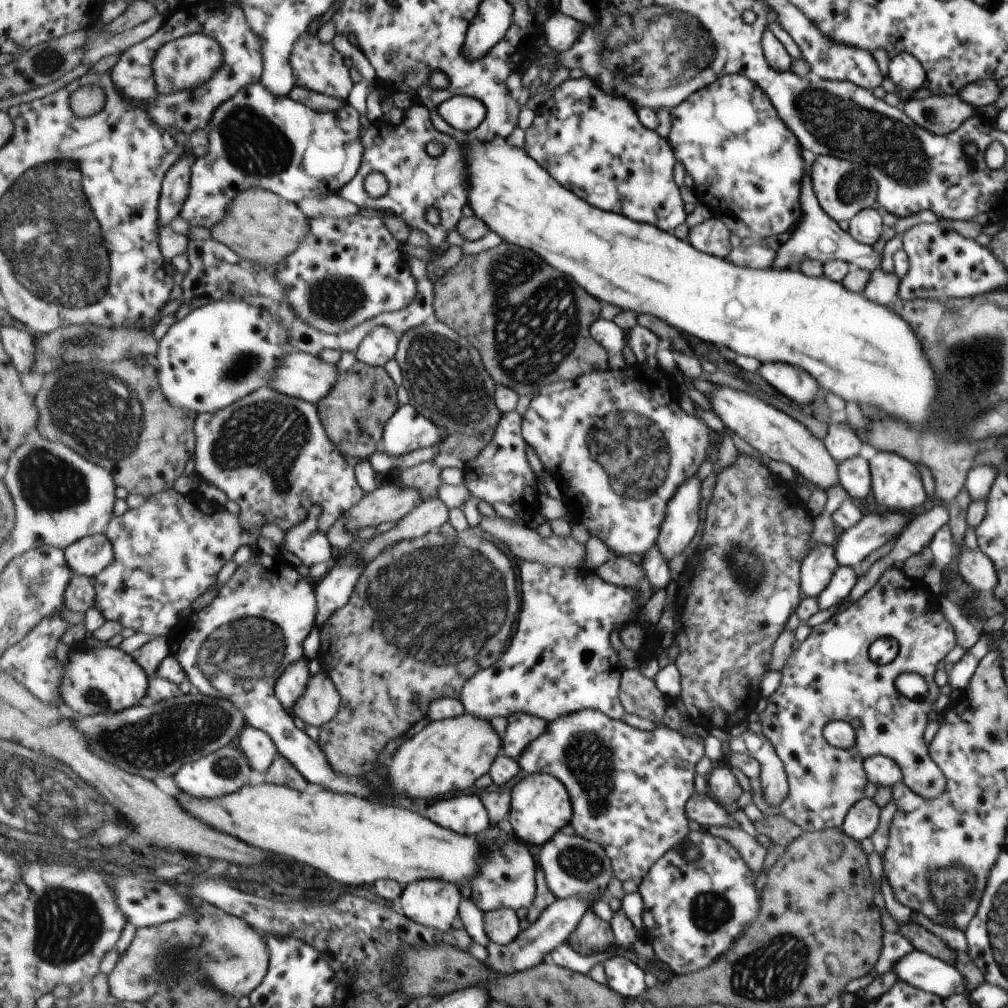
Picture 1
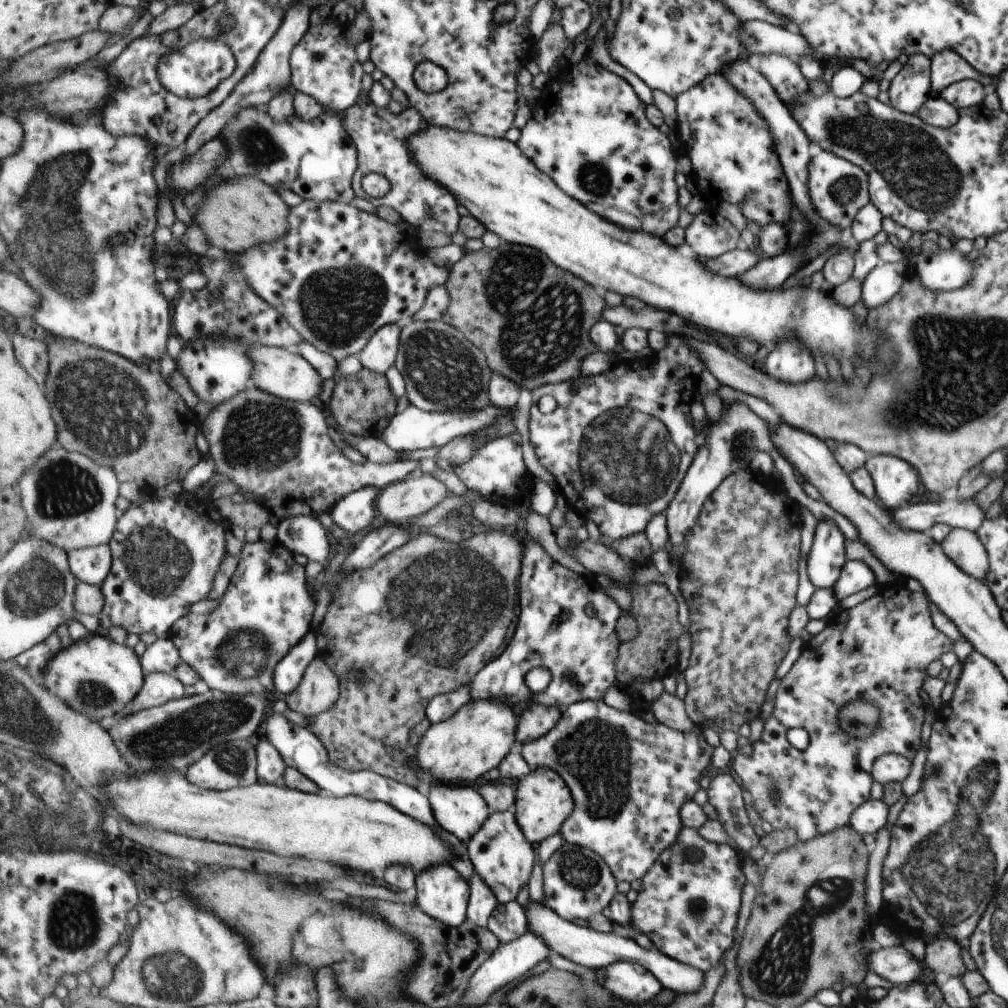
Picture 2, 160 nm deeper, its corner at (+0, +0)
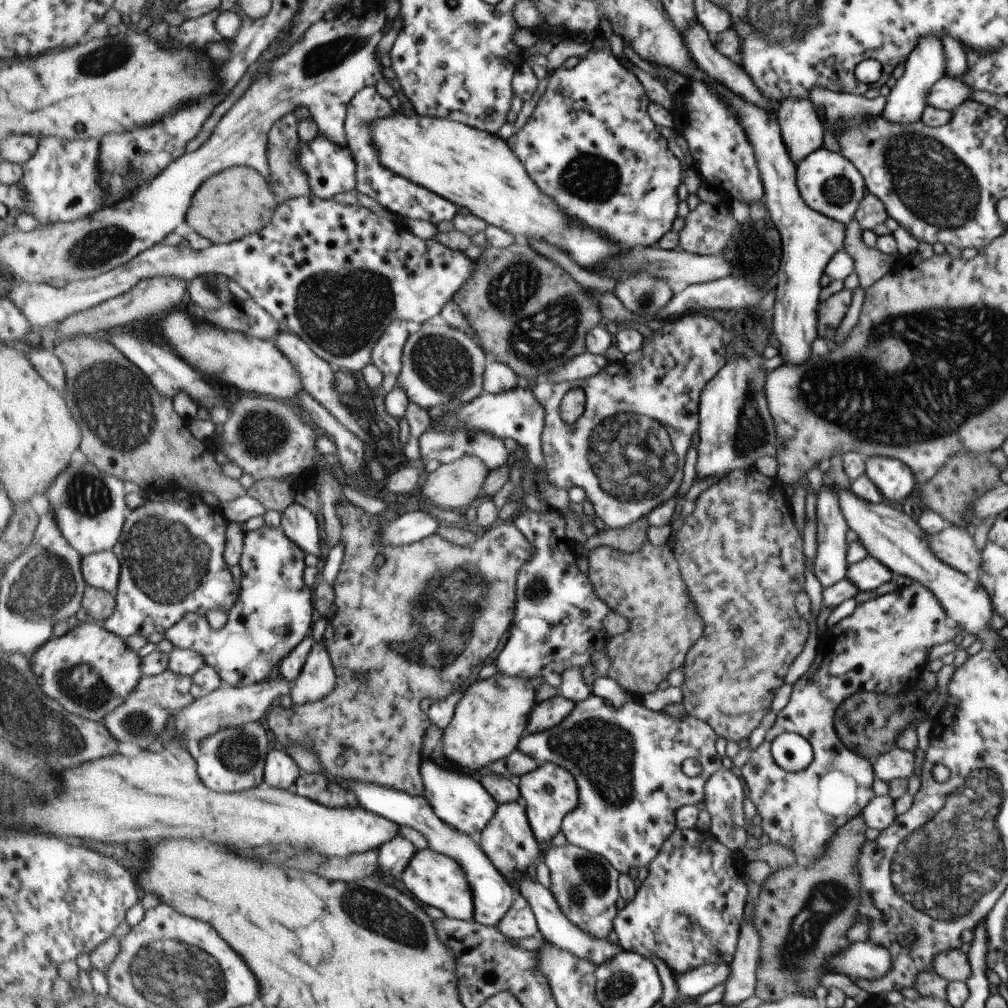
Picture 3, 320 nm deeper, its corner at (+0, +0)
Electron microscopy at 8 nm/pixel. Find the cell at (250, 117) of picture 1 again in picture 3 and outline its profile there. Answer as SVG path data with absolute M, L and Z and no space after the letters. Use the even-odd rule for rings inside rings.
M322 133L311 144L300 144L300 163L308 172L312 184L312 194L324 199L332 199L339 192L357 190L358 164L348 148L335 144Z

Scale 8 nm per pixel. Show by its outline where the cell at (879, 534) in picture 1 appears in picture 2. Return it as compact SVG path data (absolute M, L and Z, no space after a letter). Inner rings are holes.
M973 496L961 501L945 499L942 502L919 502L899 507L890 515L902 529L923 532L933 523L943 523L951 528L959 527L975 533L984 515L975 502Z

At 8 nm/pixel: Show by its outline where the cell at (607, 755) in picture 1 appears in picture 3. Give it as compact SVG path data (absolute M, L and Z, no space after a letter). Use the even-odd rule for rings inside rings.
M593 694L579 701L568 718L555 728L527 733L518 749L540 764L558 764L576 776L580 803L565 817L562 831L569 843L604 856L620 873L627 873L656 858L668 836L676 830L675 814L679 806L695 806L697 800L704 800L703 782L721 769L721 760L713 748L715 733L710 725L694 716L685 714L674 719L665 711L647 709L635 696L624 705L616 706L605 697ZM685 758L693 758L701 766L701 772L695 777L687 777L681 771Z

